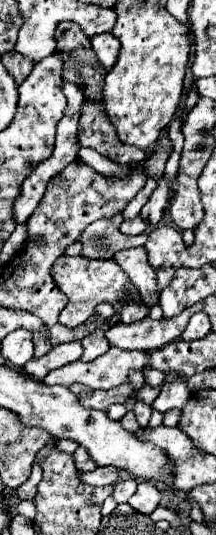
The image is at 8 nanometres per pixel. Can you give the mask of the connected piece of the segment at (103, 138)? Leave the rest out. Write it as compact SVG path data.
M85 102L81 108L81 120L79 120L79 144L83 148L93 148L99 154L119 162L137 166L145 160L145 152L135 146L125 146L117 134L115 128L109 124L109 118L105 114L103 106Z

